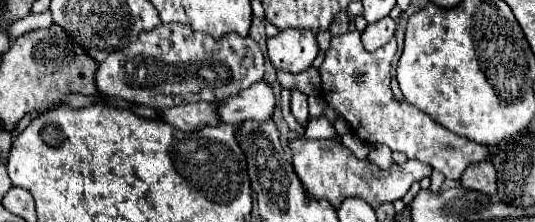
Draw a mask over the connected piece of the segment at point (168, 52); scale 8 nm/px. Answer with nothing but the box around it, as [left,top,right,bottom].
[95,23,263,109]

